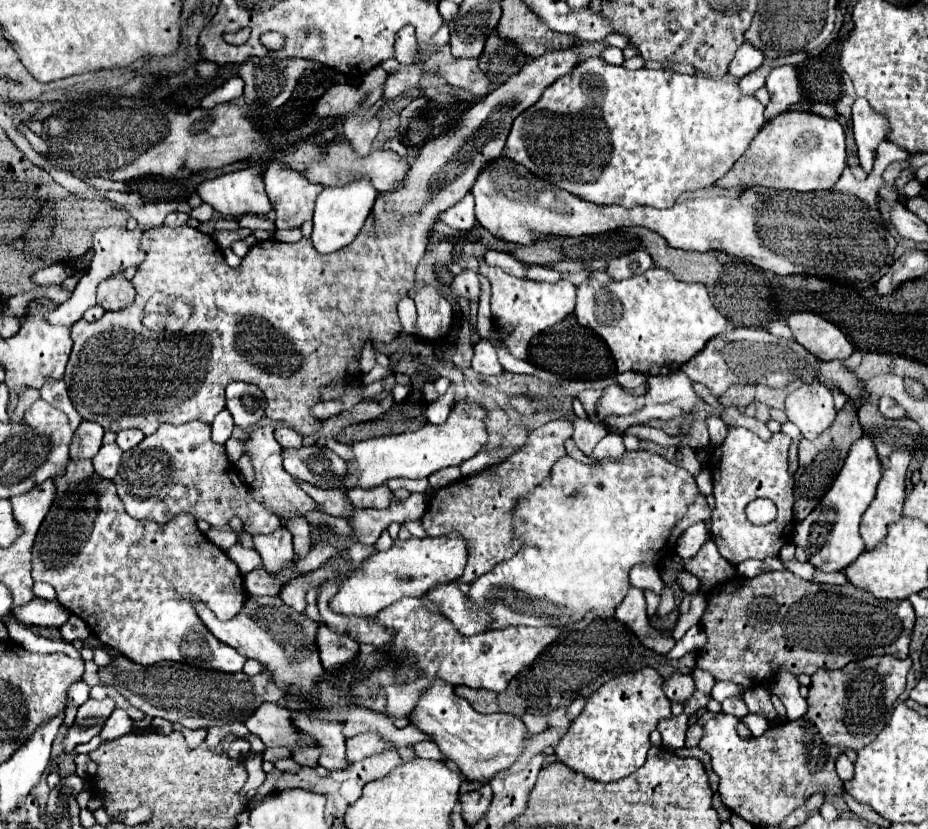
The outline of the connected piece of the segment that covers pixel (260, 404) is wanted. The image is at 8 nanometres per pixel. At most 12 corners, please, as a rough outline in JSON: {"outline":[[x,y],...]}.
{"outline":[[232,382],[226,410],[246,430],[264,416],[258,386]]}

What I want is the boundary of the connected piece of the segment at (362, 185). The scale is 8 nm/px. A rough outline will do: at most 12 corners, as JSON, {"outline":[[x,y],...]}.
{"outline":[[366,176],[326,186],[314,208],[314,248],[348,246],[378,192]]}

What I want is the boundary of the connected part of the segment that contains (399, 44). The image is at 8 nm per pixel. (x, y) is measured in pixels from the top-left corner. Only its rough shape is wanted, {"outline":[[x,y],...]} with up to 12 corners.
{"outline":[[411,25],[396,36],[396,60],[410,64],[416,58],[417,40]]}

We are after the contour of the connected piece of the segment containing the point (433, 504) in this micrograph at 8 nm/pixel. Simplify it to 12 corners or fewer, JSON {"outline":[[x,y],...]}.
{"outline":[[556,418],[524,450],[430,496],[428,536],[458,532],[468,564],[456,584],[520,550],[518,494],[566,456],[574,428]]}

